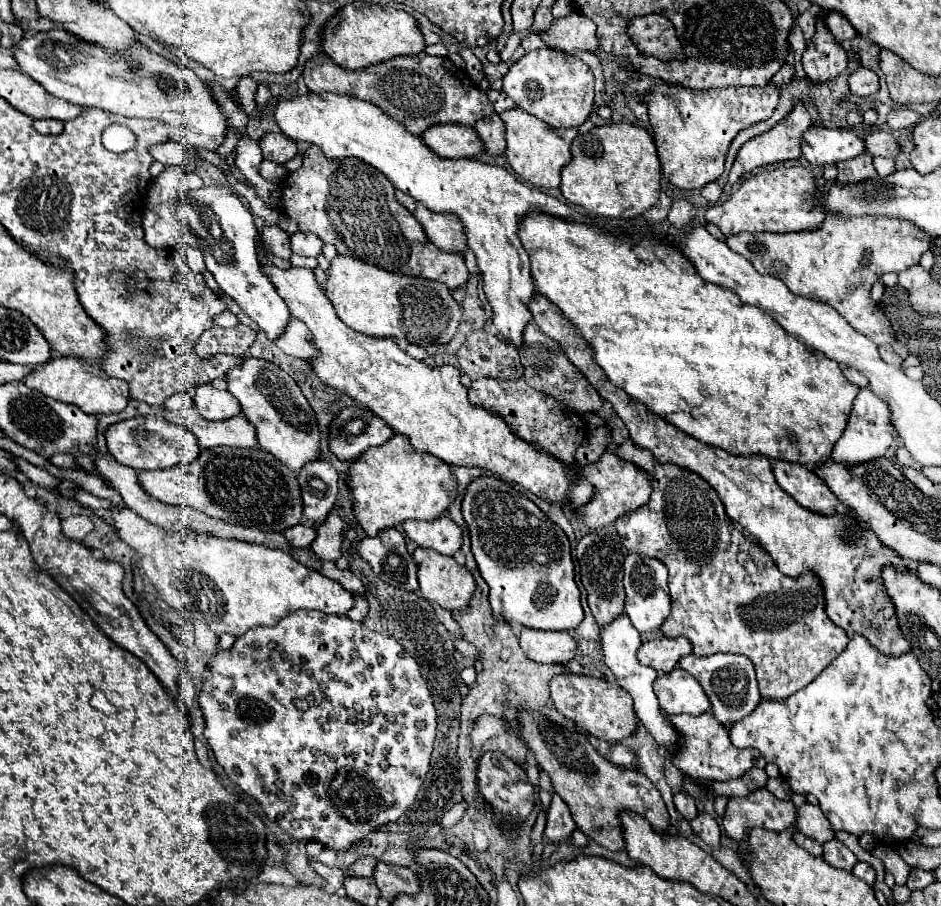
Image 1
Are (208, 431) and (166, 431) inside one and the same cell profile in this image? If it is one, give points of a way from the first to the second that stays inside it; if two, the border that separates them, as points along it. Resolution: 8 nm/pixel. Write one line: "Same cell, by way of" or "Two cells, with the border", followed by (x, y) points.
Two cells, with the border (161, 416), (168, 420), (168, 422), (179, 424), (192, 432), (197, 438), (201, 449)

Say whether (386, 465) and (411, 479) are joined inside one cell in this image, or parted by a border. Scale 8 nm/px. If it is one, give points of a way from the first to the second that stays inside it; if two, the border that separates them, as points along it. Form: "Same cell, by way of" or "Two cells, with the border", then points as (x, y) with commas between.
Same cell, by way of (401, 469)

